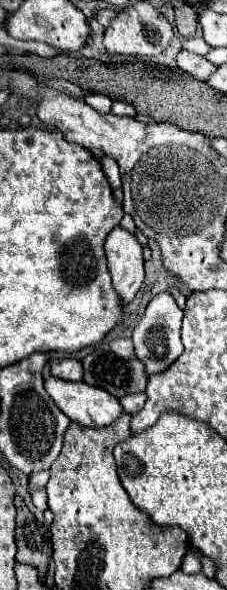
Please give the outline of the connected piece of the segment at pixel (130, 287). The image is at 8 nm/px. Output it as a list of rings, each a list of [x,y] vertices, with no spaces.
[[[116,226],[104,244],[108,268],[112,274],[112,286],[118,292],[122,304],[134,300],[144,282],[144,258],[142,246],[134,234]]]

